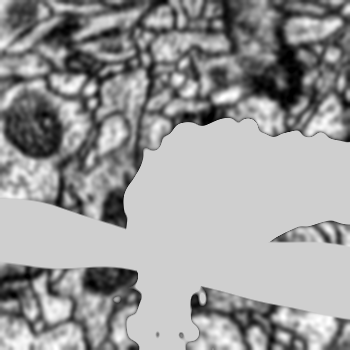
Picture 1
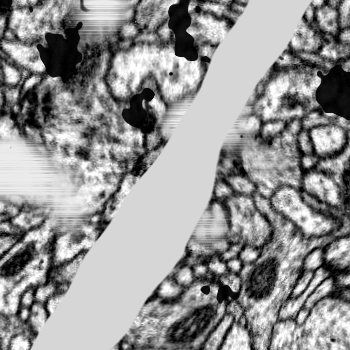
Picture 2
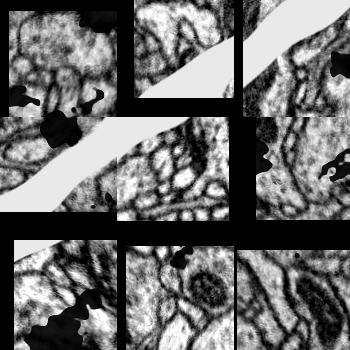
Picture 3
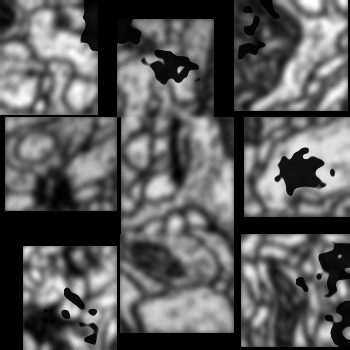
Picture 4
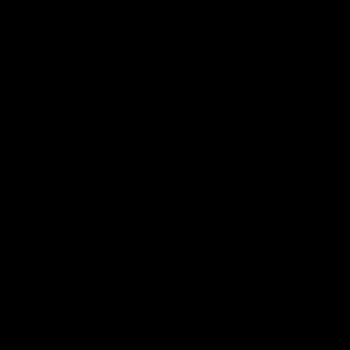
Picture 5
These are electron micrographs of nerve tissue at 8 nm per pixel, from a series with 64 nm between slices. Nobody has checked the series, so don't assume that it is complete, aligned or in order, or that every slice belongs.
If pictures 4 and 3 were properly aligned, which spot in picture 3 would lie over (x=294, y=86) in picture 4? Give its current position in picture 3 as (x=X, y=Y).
(x=291, y=72)

